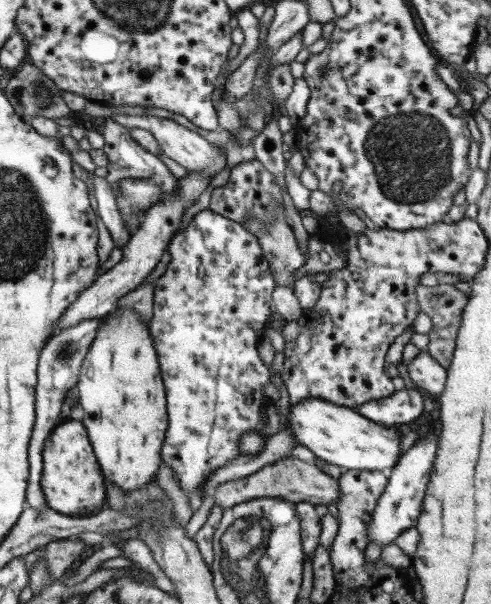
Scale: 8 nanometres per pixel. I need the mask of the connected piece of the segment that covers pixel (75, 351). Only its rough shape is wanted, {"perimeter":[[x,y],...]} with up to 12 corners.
{"perimeter":[[104,317],[59,329],[41,350],[26,504],[48,509],[45,441]]}

